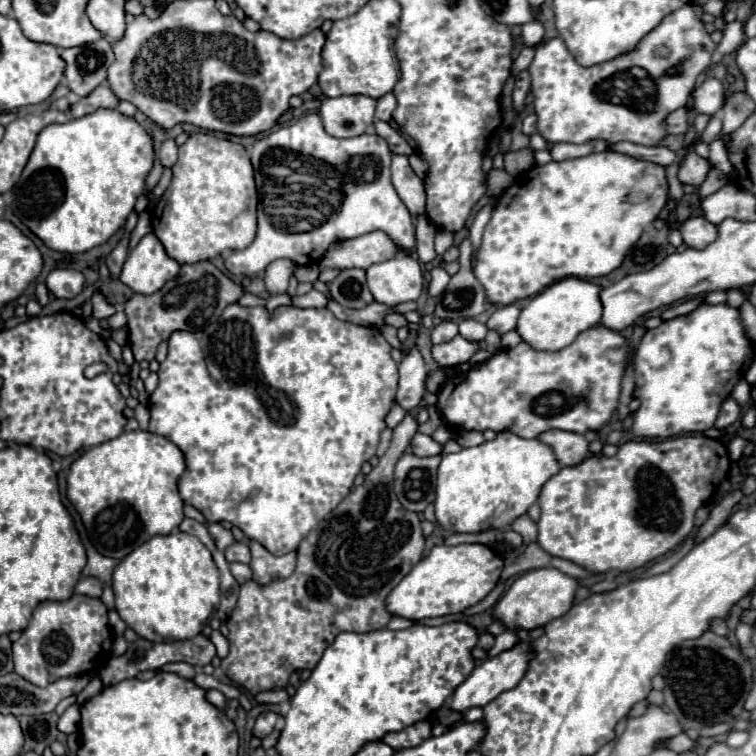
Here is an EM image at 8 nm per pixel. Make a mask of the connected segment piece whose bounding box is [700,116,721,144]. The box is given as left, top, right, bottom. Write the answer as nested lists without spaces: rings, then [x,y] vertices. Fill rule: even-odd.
[[[719,116],[712,117],[700,139],[709,144],[716,139],[719,132],[721,132],[721,120],[719,120]]]

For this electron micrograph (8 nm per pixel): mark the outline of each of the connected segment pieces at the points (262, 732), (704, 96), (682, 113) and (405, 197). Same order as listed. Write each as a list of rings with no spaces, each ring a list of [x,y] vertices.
[[[263,712],[263,714],[257,718],[257,722],[255,722],[253,734],[259,736],[259,738],[265,738],[267,734],[273,732],[277,718],[279,718],[279,714],[275,714],[275,712]]]
[[[709,78],[691,92],[691,98],[693,98],[693,108],[697,112],[711,116],[723,106],[723,100],[725,100],[723,84],[717,78]]]
[[[679,108],[675,112],[671,112],[667,118],[665,118],[665,126],[667,126],[667,134],[685,134],[687,130],[687,110],[685,108]]]
[[[393,156],[391,164],[391,180],[393,186],[407,206],[407,210],[413,216],[419,216],[425,212],[425,190],[423,190],[423,180],[411,170],[407,156]]]

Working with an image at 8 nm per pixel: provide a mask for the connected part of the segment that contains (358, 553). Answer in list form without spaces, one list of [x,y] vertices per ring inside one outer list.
[[[407,414],[397,428],[393,428],[393,440],[385,456],[371,470],[365,482],[331,512],[323,522],[301,542],[297,550],[295,572],[285,580],[275,580],[269,586],[257,586],[253,580],[241,586],[237,608],[227,618],[229,656],[221,662],[221,668],[233,684],[247,688],[251,694],[283,688],[289,684],[289,674],[295,670],[313,670],[321,660],[327,646],[343,632],[371,632],[385,628],[393,614],[385,606],[385,598],[391,590],[411,572],[411,568],[423,558],[425,538],[421,534],[421,522],[417,514],[403,510],[393,492],[393,470],[401,454],[409,448],[411,438],[419,432],[419,422],[413,414]]]

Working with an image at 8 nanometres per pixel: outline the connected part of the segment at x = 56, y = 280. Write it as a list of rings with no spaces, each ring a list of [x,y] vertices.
[[[59,268],[59,270],[49,272],[45,284],[47,284],[47,290],[55,298],[75,298],[83,288],[83,274],[77,270]]]

